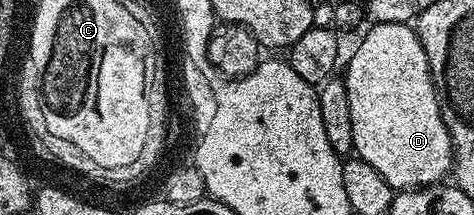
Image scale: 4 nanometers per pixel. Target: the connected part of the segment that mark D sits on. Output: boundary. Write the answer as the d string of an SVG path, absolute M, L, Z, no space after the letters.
M385 23L384 25L371 25L368 33L364 35L363 42L355 49L355 54L351 57L351 62L347 65L345 80L349 93L349 119L353 119L353 143L357 157L373 167L385 183L391 185L395 191L405 189L426 189L432 185L438 185L444 180L443 177L452 172L453 154L451 152L451 140L449 131L441 119L439 110L439 96L435 93L435 84L429 71L429 59L425 59L425 47L421 47L419 37L415 34L414 28L410 24L398 25L397 23Z

